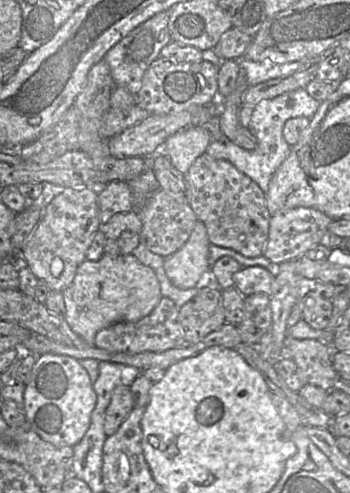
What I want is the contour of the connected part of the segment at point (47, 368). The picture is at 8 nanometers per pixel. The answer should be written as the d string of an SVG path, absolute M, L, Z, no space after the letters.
M43 354L37 357L24 390L24 414L33 431L56 447L74 446L84 436L97 402L86 369L74 357Z

